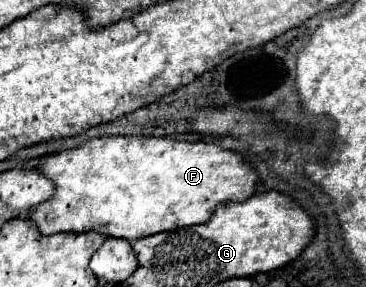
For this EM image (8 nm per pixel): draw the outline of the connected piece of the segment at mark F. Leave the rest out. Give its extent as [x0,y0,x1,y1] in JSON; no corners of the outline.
[27,136,257,242]

